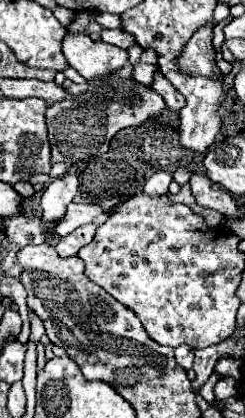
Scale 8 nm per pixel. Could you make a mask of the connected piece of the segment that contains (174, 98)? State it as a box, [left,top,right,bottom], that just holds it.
[151,71,185,113]

